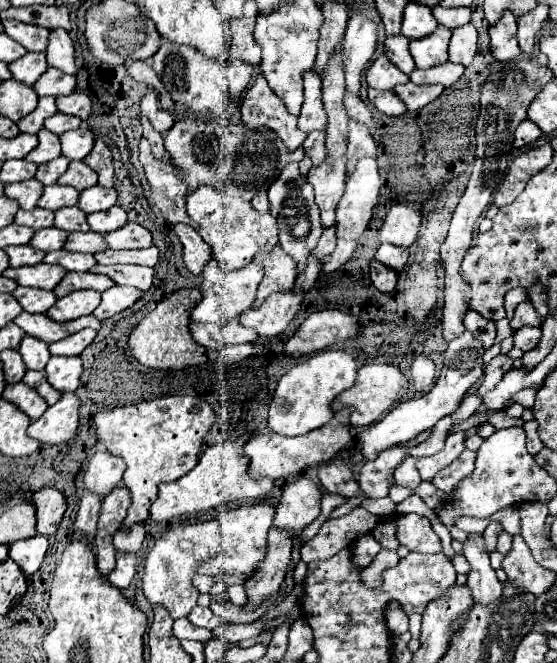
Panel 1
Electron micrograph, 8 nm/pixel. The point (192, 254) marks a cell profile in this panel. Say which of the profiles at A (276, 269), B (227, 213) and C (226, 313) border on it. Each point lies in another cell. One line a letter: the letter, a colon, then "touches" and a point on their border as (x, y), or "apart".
A: apart
B: touches (203, 239)
C: touches (205, 265)

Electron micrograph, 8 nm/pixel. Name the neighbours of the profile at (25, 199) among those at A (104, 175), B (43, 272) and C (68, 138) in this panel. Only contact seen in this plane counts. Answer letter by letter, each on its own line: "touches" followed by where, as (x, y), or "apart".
A: apart
B: apart
C: apart

